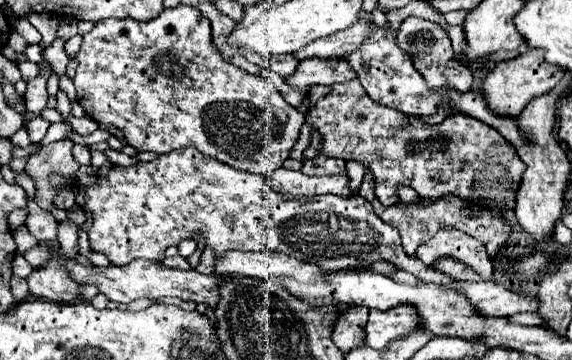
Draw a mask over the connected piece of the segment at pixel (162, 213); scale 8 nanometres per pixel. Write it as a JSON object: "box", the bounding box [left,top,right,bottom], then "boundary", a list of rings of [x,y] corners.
{"box":[87,148,451,284],"boundary":[[[179,148],[157,156],[151,162],[137,166],[113,166],[107,178],[99,178],[87,188],[87,208],[93,212],[93,228],[89,230],[89,244],[95,252],[103,252],[115,266],[125,266],[131,260],[145,258],[151,262],[161,262],[163,252],[169,246],[177,246],[183,238],[191,238],[191,232],[201,232],[205,242],[221,256],[227,250],[261,250],[261,252],[283,252],[305,262],[319,264],[327,270],[341,268],[361,268],[365,264],[387,260],[397,268],[415,274],[421,282],[449,284],[451,278],[429,270],[423,262],[407,256],[401,246],[401,236],[395,228],[387,226],[375,212],[373,206],[359,194],[351,198],[339,196],[319,196],[319,198],[295,198],[283,200],[261,174],[235,170],[211,156],[201,154],[195,148]]]}

